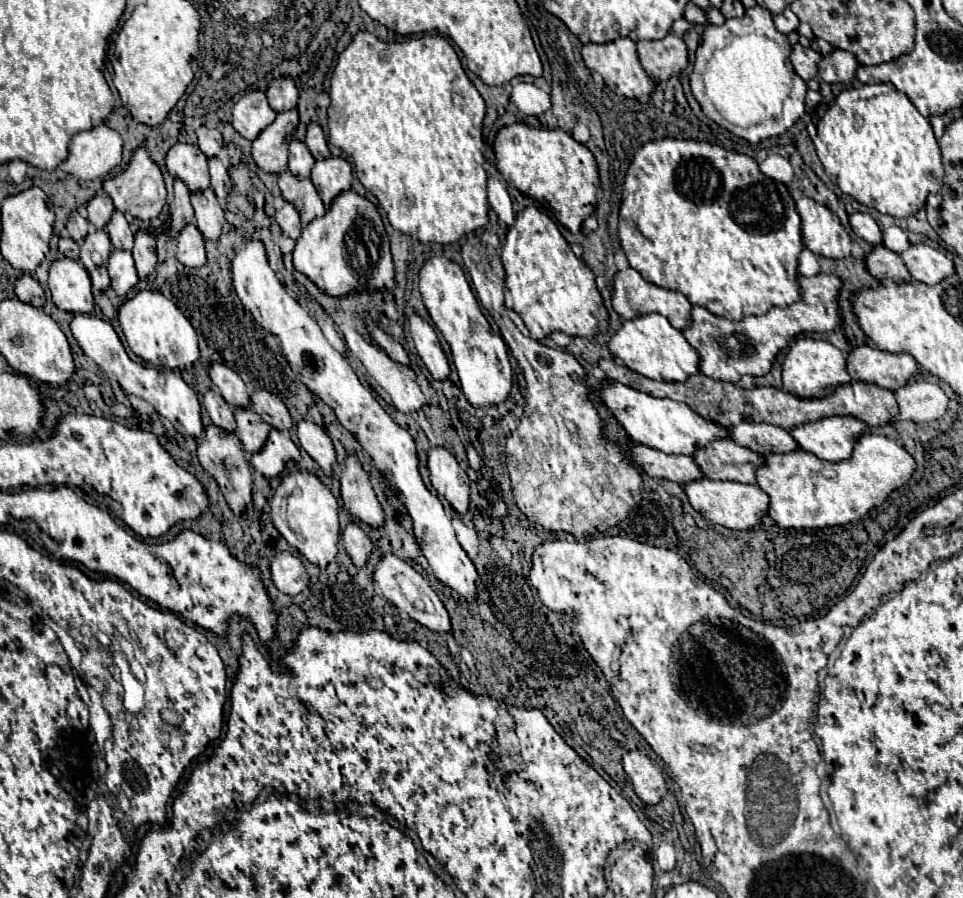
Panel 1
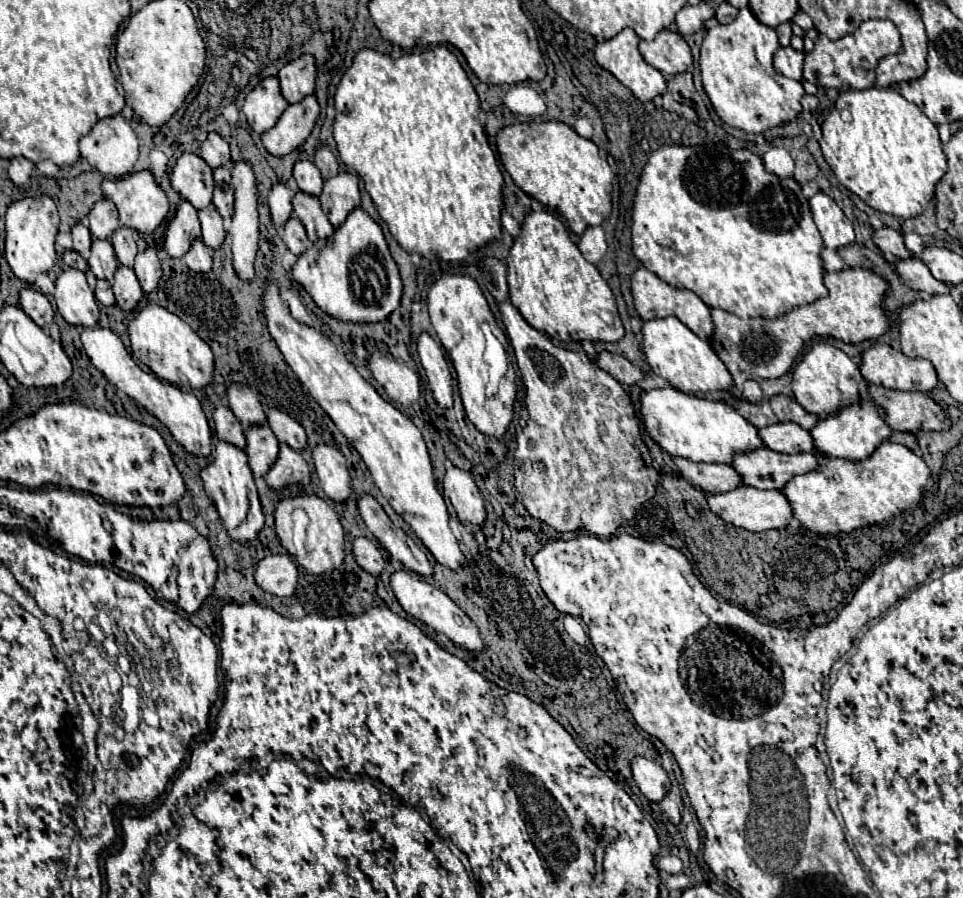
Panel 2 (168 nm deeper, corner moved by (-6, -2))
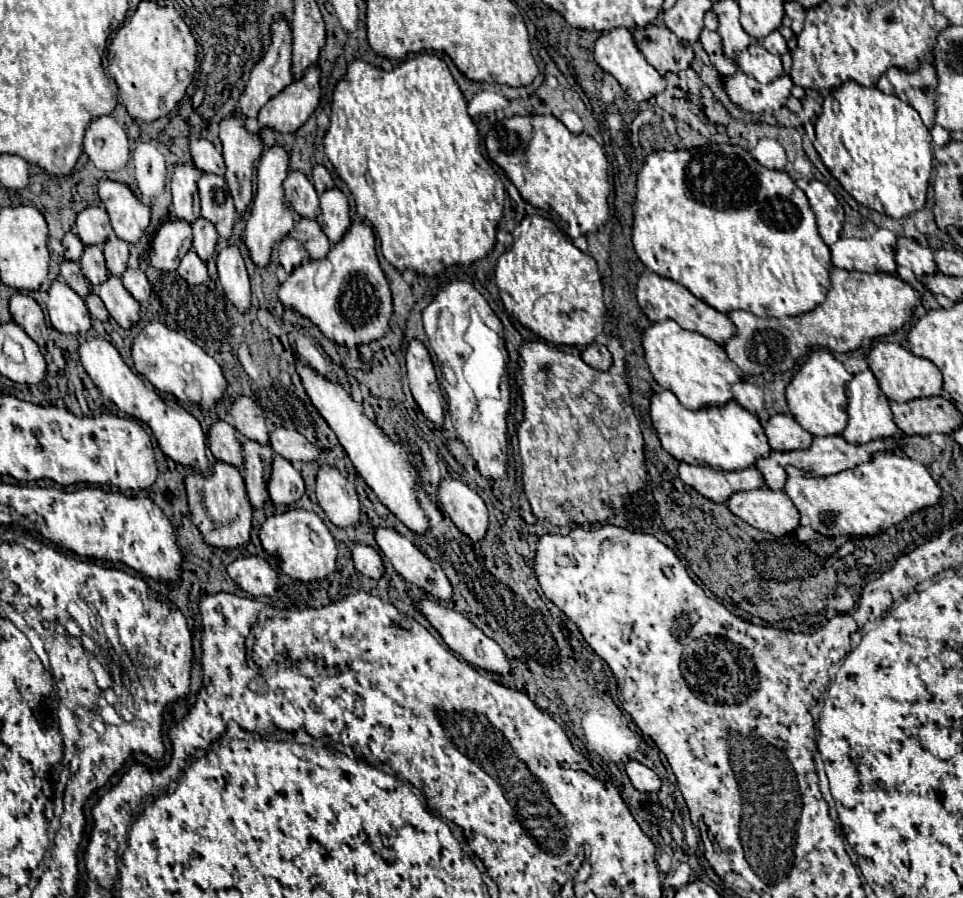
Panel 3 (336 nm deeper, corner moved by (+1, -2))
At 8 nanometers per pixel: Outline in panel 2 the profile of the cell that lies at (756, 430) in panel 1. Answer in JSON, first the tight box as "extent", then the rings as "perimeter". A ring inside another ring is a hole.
{"extent":[758,421,814,455],"perimeter":[[[790,421],[762,427],[762,429],[758,429],[758,435],[760,435],[764,447],[768,447],[776,453],[796,455],[796,453],[806,453],[806,451],[814,449],[810,433]]]}

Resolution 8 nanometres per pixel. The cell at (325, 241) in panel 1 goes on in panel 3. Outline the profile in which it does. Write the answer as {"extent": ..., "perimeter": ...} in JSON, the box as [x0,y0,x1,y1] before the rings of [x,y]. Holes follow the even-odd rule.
{"extent":[277,223,393,349],"perimeter":[[[353,223],[345,237],[331,245],[331,251],[325,259],[309,259],[299,265],[279,287],[277,299],[285,309],[293,309],[309,319],[327,339],[341,347],[351,349],[381,339],[389,329],[393,305],[389,283],[377,261],[375,235],[371,227]],[[323,261],[329,263],[329,269],[323,265]]]}

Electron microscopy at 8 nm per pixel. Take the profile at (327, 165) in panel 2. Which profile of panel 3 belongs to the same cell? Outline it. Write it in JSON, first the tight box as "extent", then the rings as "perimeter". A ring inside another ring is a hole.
{"extent":[311,165,333,195],"perimeter":[[[317,165],[317,167],[313,169],[313,177],[311,177],[311,181],[313,181],[313,185],[315,185],[315,189],[317,189],[319,195],[321,195],[323,191],[327,191],[327,189],[333,189],[331,173],[329,173],[323,165]]]}

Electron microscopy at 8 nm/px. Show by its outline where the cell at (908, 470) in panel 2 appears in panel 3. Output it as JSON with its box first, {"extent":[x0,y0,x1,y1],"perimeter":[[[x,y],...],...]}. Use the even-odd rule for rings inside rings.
{"extent":[785,453,941,537],"perimeter":[[[877,453],[877,457],[873,457],[873,461],[865,465],[857,465],[853,469],[827,475],[827,477],[819,477],[819,479],[805,479],[801,477],[801,473],[789,473],[785,493],[789,495],[789,499],[801,513],[801,525],[813,527],[825,537],[841,537],[841,535],[871,537],[871,535],[877,535],[893,527],[895,523],[905,521],[915,511],[937,505],[941,499],[941,487],[933,481],[925,465],[905,455],[893,455],[893,453]]]}

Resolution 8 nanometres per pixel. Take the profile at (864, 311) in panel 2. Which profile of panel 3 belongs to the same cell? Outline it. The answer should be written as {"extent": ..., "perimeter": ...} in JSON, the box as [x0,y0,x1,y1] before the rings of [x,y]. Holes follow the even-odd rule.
{"extent":[725,267,921,375],"perimeter":[[[833,267],[831,281],[833,287],[827,293],[825,303],[797,317],[775,319],[757,317],[747,311],[729,313],[731,321],[737,327],[737,335],[731,337],[729,343],[725,343],[725,351],[729,359],[739,365],[743,375],[759,375],[767,371],[783,373],[815,347],[823,347],[835,353],[855,351],[865,339],[895,333],[911,319],[913,309],[921,305],[921,293],[895,275],[859,273]]]}

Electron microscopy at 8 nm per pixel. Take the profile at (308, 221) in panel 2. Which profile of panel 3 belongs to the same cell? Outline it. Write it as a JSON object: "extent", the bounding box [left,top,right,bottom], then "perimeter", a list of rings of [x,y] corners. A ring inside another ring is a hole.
{"extent":[295,217,331,259],"perimeter":[[[303,217],[297,219],[295,231],[297,231],[297,241],[301,241],[311,259],[323,259],[329,253],[331,243],[315,219],[313,221],[305,221]]]}

